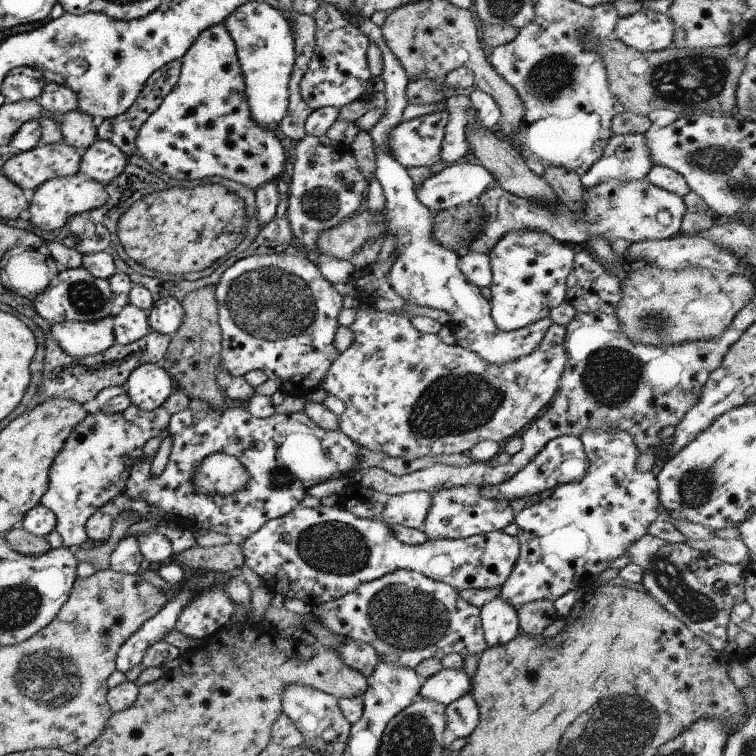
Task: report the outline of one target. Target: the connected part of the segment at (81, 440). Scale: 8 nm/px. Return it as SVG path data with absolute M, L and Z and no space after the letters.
M134 405L125 408L119 413L107 413L97 411L86 416L72 429L67 436L61 451L55 456L48 473L48 486L40 503L44 508L51 510L56 519L54 530L62 540L62 546L67 549L79 548L79 545L87 540L86 521L101 506L113 501L125 489L125 484L131 466L141 457L142 448L149 438L158 436L168 426L170 416L162 406L151 411L140 410Z

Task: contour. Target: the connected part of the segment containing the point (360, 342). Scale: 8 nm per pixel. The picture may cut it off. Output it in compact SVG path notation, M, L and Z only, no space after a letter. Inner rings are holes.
M360 305L355 310L354 322L348 327L353 334L353 342L331 362L321 386L329 395L335 396L344 405L344 412L338 417L338 431L347 436L353 443L362 445L369 451L383 452L383 455L389 457L402 457L403 459L414 460L428 455L467 454L480 441L498 443L503 442L505 438L515 437L526 429L531 420L541 412L541 408L549 405L549 401L553 394L555 394L561 374L565 369L566 357L563 338L568 330L566 326L558 326L552 323L551 327L545 332L543 339L539 342L537 349L528 356L520 357L514 362L489 365L487 362L480 360L479 356L467 351L465 348L458 345L446 346L435 334L418 332L407 318L385 313L384 311L375 311L373 308L365 311Z

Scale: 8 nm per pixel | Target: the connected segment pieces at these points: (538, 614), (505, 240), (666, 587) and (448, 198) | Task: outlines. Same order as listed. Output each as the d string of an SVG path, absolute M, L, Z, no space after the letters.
M547 600L530 601L517 608L518 628L528 636L542 635L543 630L559 619L553 604Z
M530 229L507 232L486 254L490 261L490 316L501 331L515 331L549 317L550 310L564 302L566 279L573 269L574 250L551 236Z
M645 534L623 554L642 569L643 588L664 610L675 616L695 637L723 652L731 610L744 602L743 565L729 565L684 543L669 544Z
M462 159L452 166L443 168L438 174L432 174L418 188L415 188L415 194L419 203L431 213L477 202L481 194L495 185L493 176L482 165L470 164L468 160Z

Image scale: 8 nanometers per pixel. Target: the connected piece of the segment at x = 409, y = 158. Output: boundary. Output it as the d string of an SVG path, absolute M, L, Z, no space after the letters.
M443 109L399 122L388 135L391 157L406 168L431 166L439 159L448 113Z

